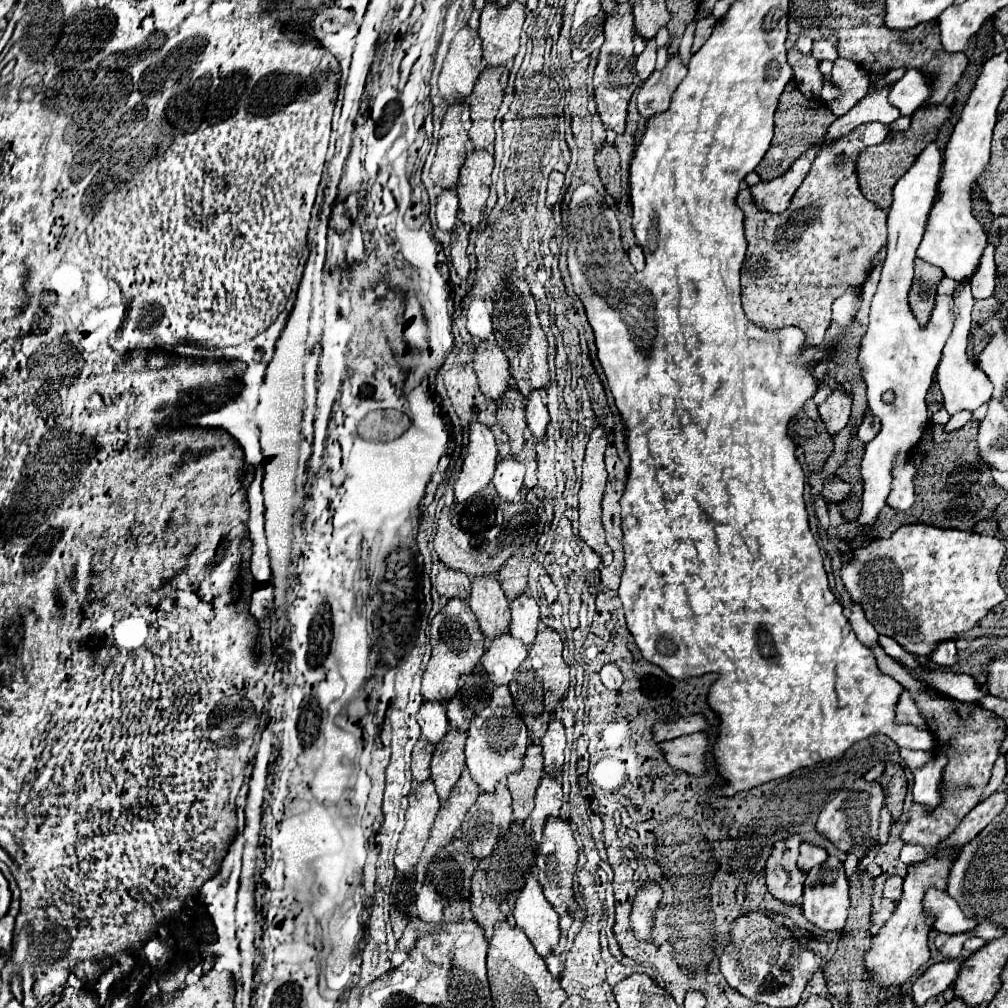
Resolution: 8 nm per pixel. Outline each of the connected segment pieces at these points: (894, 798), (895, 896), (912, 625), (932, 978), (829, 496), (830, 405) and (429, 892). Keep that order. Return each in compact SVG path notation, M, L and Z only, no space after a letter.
M886 761L884 773L878 779L878 783L884 789L886 795L886 807L892 813L892 819L898 821L902 815L902 805L904 805L904 797L906 797L906 775L904 769L894 763L894 761Z
M892 875L886 885L884 885L884 897L892 899L892 901L898 901L902 897L902 877L898 875Z
M902 525L888 539L876 539L868 547L854 549L852 559L842 565L840 577L842 577L842 583L844 583L846 591L852 595L852 601L862 607L862 611L866 613L866 619L874 625L874 629L880 635L888 635L888 637L896 639L908 653L932 655L932 651L934 651L938 641L942 641L942 639L958 639L964 631L972 629L992 607L996 607L998 603L1002 603L1006 599L1006 593L998 583L998 567L1002 563L1004 551L1006 551L1006 547L996 535L990 537L990 535L978 535L978 533L970 533L970 531L958 531L958 529L936 529L932 525Z
M942 961L930 965L912 985L916 1007L922 1007L930 997L940 995L946 987L950 987L958 977L960 967L962 967L960 961Z
M828 479L824 483L824 497L826 501L842 501L844 497L850 497L854 493L850 483L844 483L840 479Z
M832 391L830 397L826 397L826 401L818 407L820 417L824 421L824 425L828 427L830 435L836 435L840 429L846 427L848 419L850 419L850 407L852 407L852 397L846 391Z
M426 883L422 885L418 897L416 897L416 911L418 911L418 917L426 923L432 923L432 925L440 925L444 921L444 907L442 907L442 901L436 893L436 889Z

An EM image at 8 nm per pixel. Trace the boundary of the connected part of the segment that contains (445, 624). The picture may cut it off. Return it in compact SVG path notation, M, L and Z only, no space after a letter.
M460 599L448 601L448 605L432 619L430 645L432 645L432 657L422 677L422 697L426 701L448 703L458 691L460 677L472 673L480 657L484 655L484 635L480 633L478 621L468 603Z

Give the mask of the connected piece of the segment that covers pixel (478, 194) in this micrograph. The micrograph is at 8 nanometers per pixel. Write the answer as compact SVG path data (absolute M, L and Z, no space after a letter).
M470 149L466 163L460 169L460 179L456 185L458 199L460 199L460 211L458 219L468 229L478 229L482 221L482 213L486 209L486 199L490 195L490 175L492 175L494 159L488 151L476 151Z

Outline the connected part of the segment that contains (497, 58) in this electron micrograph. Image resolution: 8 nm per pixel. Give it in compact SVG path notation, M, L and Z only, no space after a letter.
M492 1L486 3L480 15L478 35L482 39L482 61L486 67L510 65L520 47L520 33L524 23L524 5L518 1L498 9Z

